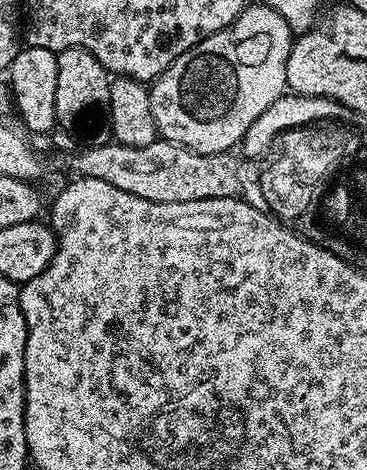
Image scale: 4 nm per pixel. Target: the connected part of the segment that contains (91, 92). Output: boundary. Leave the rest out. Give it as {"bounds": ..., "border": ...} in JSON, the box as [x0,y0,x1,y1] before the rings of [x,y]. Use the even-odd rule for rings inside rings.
{"bounds":[54,47,112,140],"border":[[[81,47],[57,51],[56,60],[58,61],[58,85],[54,89],[54,109],[57,124],[76,133],[85,131],[92,138],[90,140],[99,140],[99,123],[105,122],[110,101],[112,79],[109,71],[104,68],[102,61],[98,61],[98,57],[94,57],[94,53]]]}

